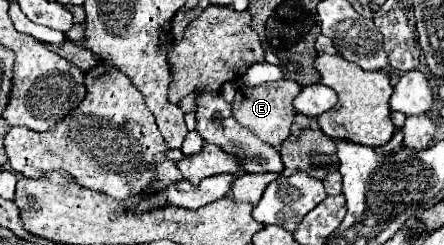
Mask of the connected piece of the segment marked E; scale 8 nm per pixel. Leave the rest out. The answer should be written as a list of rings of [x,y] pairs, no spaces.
[[[280,80],[280,82],[270,82],[252,88],[242,86],[238,88],[236,98],[232,102],[232,116],[240,126],[250,128],[262,142],[270,144],[272,148],[280,148],[290,134],[290,124],[294,118],[292,100],[300,94],[300,90],[302,86],[294,80]]]

